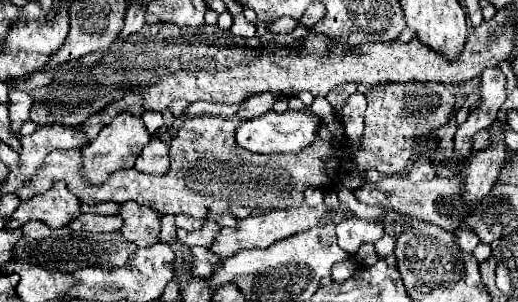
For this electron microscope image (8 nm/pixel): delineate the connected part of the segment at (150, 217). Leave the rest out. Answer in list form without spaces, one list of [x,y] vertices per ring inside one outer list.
[[[129,201],[119,207],[117,215],[123,219],[119,233],[127,237],[127,241],[133,241],[137,247],[151,247],[159,243],[161,215],[155,213],[155,209]]]

